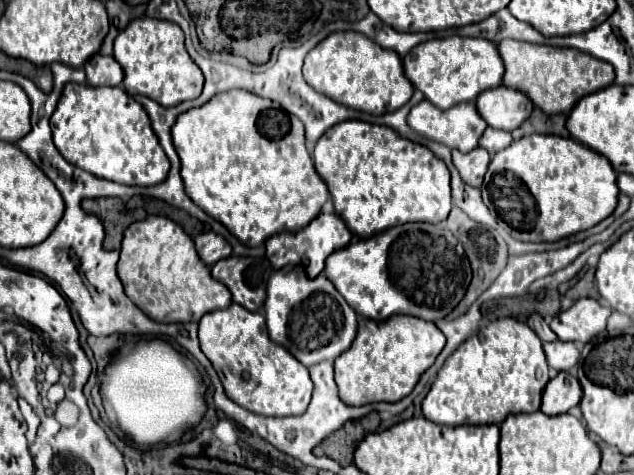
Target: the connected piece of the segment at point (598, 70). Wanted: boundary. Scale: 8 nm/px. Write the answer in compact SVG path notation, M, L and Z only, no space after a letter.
M503 39L501 43L497 43L497 49L505 65L503 85L525 93L531 99L531 103L539 107L545 115L569 113L571 107L583 95L609 87L615 77L615 71L607 61L595 59L591 55L583 55L581 51L575 49L519 43L513 39Z

